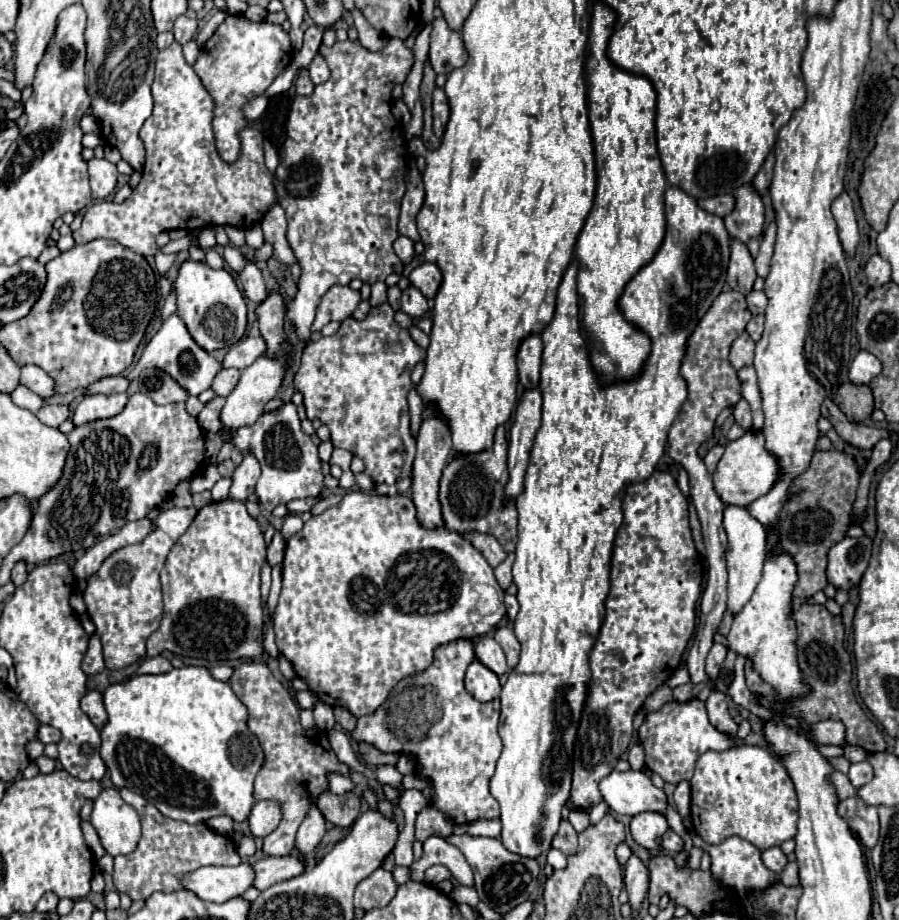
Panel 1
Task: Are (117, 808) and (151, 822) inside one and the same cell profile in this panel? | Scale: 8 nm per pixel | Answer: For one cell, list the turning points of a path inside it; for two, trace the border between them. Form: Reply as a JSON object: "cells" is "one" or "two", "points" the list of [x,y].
{"cells":"two","points":[[113,857],[131,854],[137,848],[141,838],[140,816],[138,816],[138,813],[132,806],[122,800],[120,789]]}

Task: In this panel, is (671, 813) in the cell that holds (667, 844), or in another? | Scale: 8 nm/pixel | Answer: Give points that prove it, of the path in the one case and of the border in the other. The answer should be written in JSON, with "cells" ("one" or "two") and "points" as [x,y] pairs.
{"cells":"two","points":[[669,829],[674,830],[674,832],[676,832],[684,840],[684,851]]}

